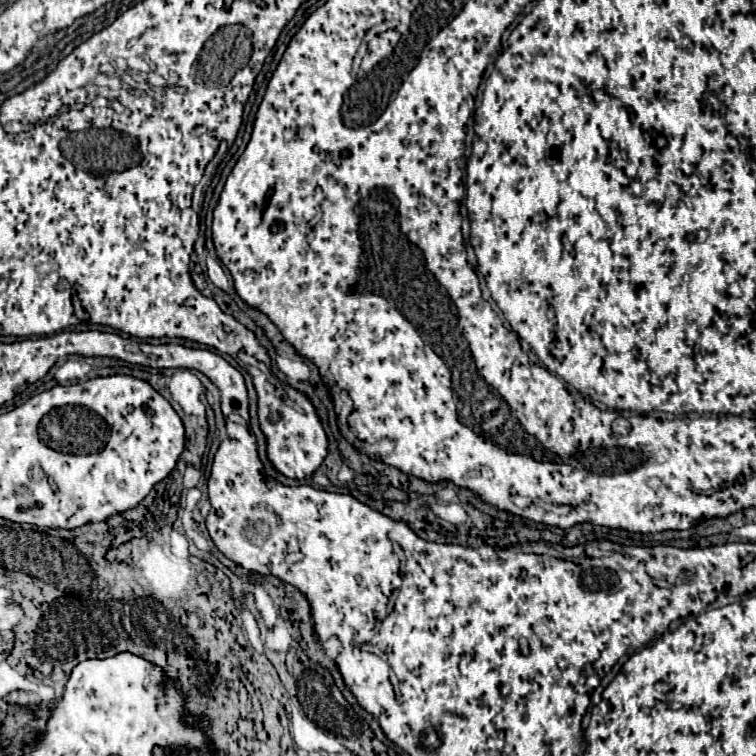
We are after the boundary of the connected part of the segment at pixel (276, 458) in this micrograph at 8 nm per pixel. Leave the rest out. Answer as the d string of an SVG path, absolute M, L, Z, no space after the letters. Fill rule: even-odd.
M254 368L252 378L258 394L258 422L266 438L268 460L286 478L294 478L294 480L308 478L328 454L328 438L320 424L320 418L316 416L316 412L302 412L302 410L296 410L294 406L282 404L282 400L276 398L274 386L268 382L266 372Z

